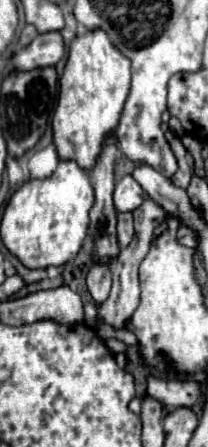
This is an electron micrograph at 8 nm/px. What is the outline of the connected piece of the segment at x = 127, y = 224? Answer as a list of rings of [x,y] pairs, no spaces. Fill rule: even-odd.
[[[118,213],[118,243],[120,243],[120,249],[124,249],[132,237],[134,237],[134,227],[132,227],[132,213]]]

